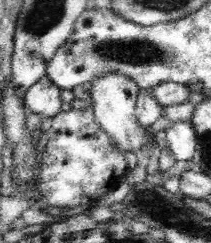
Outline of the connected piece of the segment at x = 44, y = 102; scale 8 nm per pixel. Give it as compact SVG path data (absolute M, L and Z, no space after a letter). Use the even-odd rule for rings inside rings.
M43 76L37 85L31 86L31 89L27 90L25 102L30 113L41 114L44 118L53 118L61 112L63 103L61 89L57 89L47 76Z

